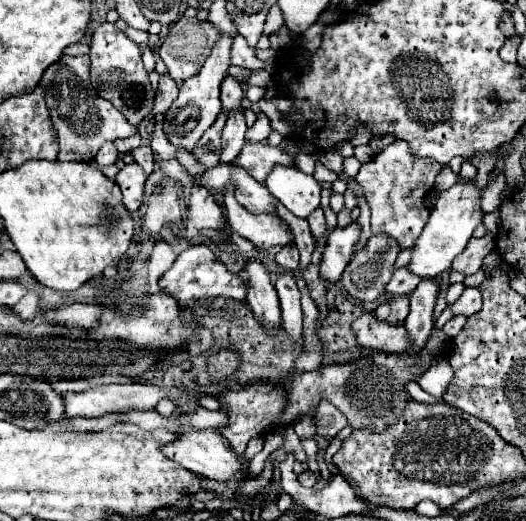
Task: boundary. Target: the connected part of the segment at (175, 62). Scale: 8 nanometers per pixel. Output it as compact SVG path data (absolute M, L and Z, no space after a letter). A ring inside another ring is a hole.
M181 16L169 30L159 54L169 74L181 82L199 72L215 40L219 40L219 32L215 32L207 20Z

